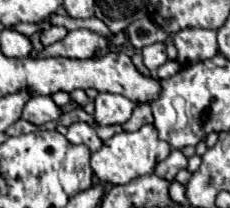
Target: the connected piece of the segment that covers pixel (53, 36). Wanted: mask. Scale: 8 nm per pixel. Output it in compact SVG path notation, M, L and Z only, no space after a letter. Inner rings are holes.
M49 26L41 32L41 42L43 46L49 46L49 44L55 44L57 40L63 40L65 34L67 34L65 26Z

